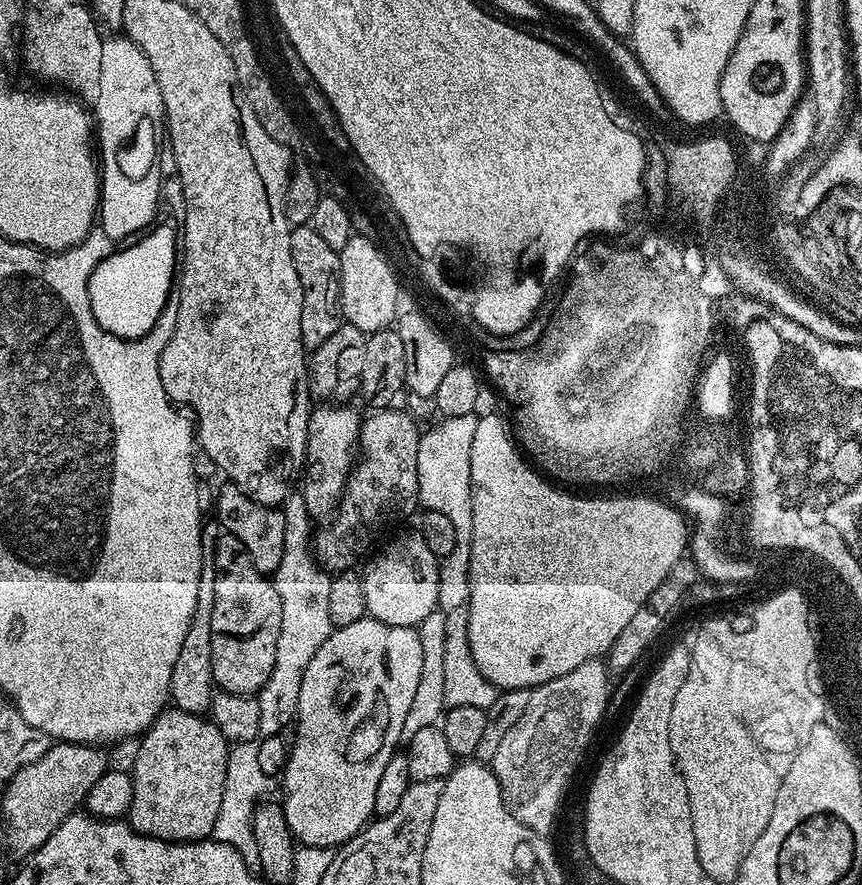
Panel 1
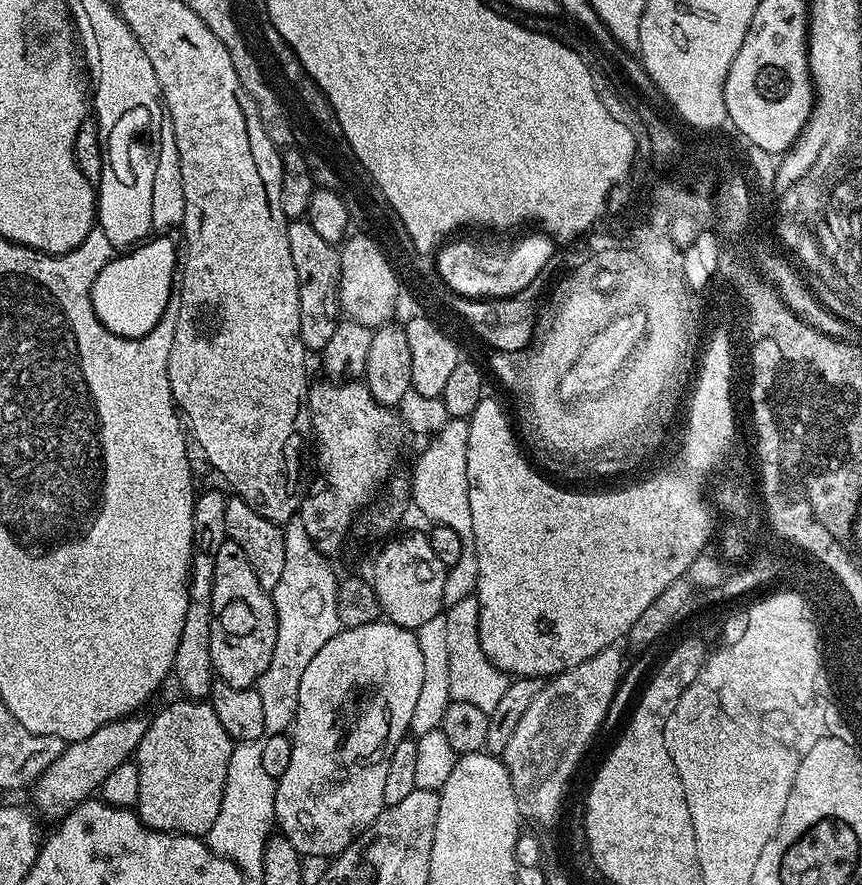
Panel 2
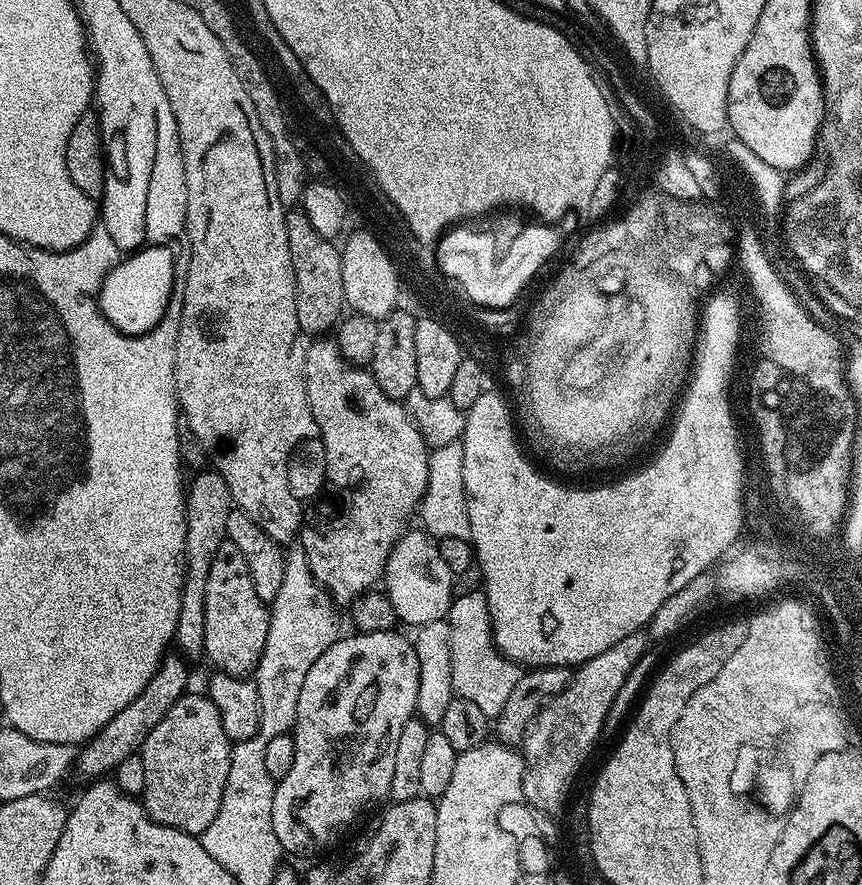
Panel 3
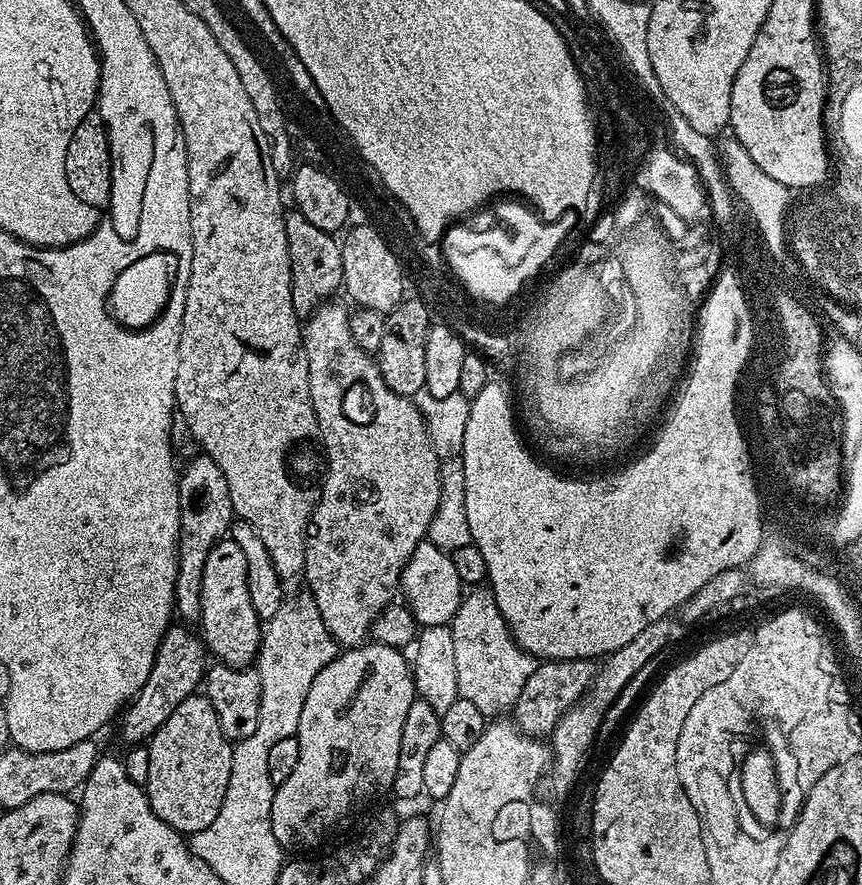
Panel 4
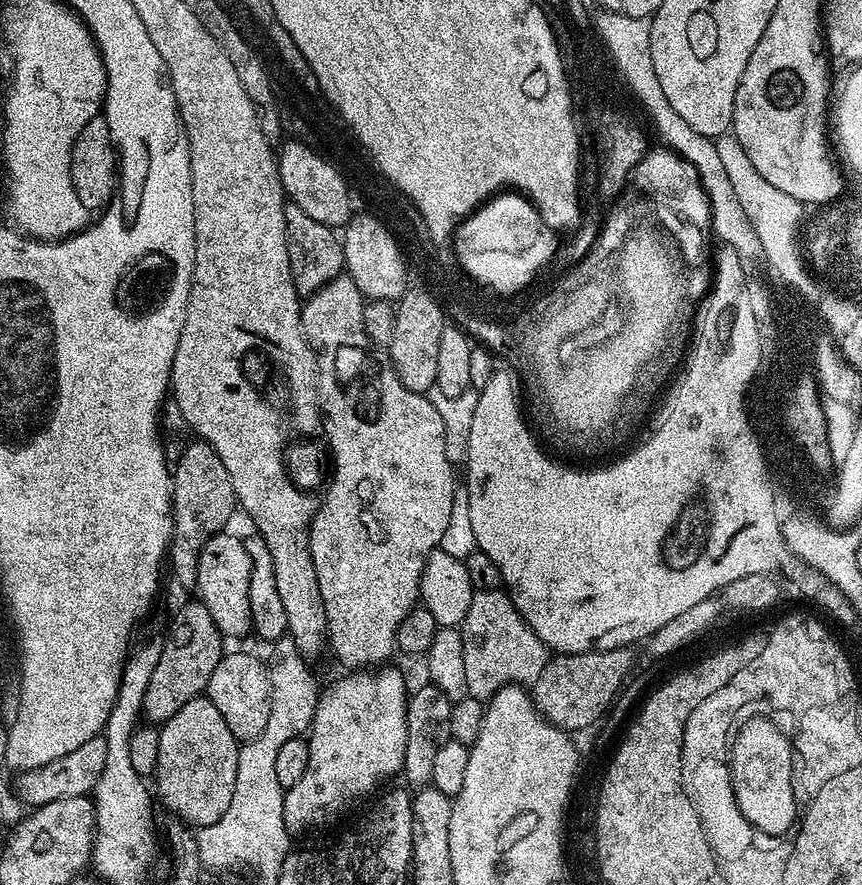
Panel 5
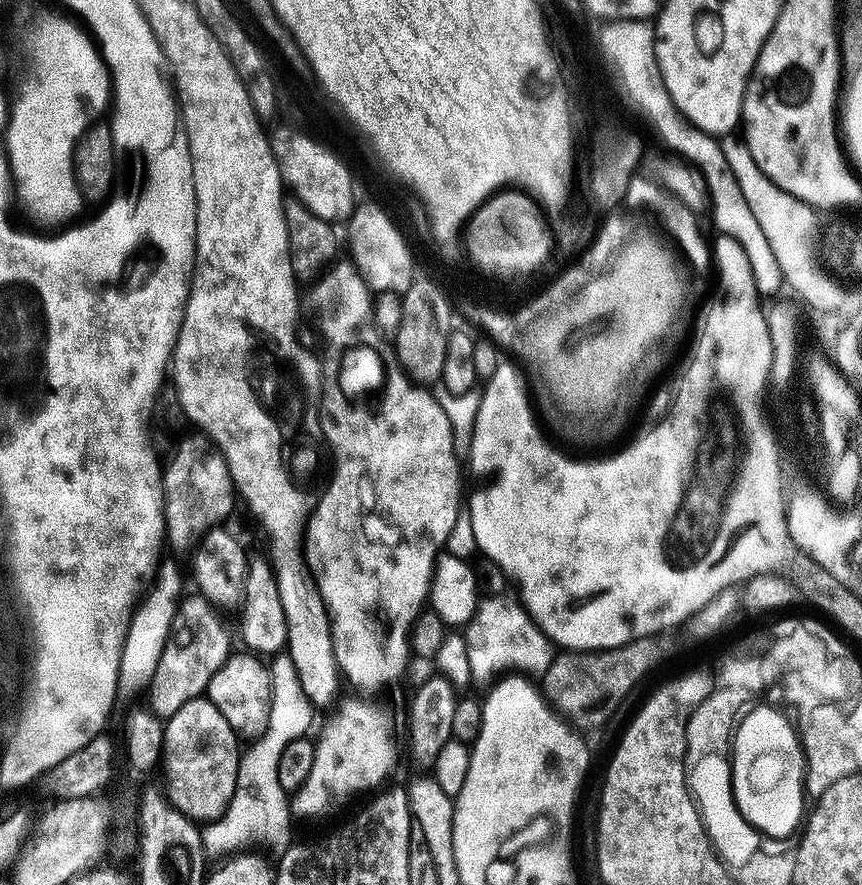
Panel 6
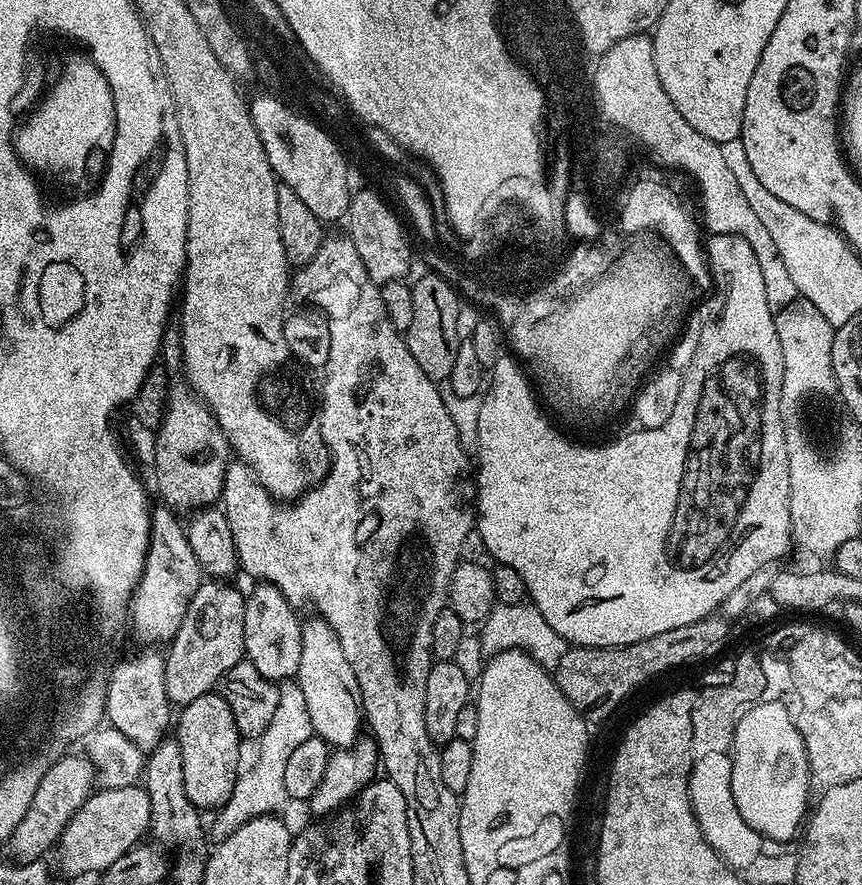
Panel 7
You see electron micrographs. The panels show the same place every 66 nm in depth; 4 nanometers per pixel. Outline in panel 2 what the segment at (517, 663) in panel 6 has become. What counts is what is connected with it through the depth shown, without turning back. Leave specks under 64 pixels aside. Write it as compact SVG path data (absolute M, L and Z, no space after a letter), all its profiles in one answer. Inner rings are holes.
M475 595L461 598L459 602L447 605L443 613L446 618L446 646L450 649L450 694L453 700L478 706L483 712L493 712L506 694L510 683L507 672L494 666L480 645L478 638L478 614L480 607Z

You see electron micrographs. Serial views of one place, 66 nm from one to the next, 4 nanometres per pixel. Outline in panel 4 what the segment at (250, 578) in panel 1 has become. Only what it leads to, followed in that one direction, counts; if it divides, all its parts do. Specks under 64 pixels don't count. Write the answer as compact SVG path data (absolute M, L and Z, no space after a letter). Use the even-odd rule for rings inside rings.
M225 538L217 542L209 557L206 558L205 570L202 571L201 612L199 627L204 627L202 639L207 651L216 655L215 659L231 668L246 668L255 661L262 639L262 621L254 614L254 606L250 602L250 586L246 586L246 558L238 542Z

